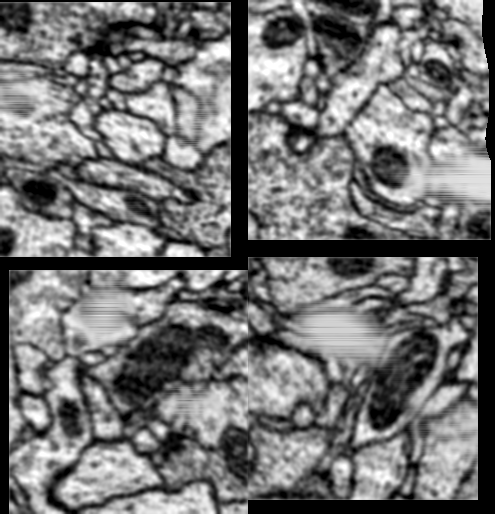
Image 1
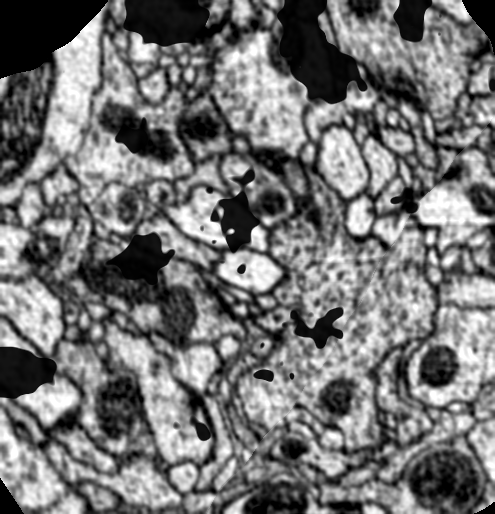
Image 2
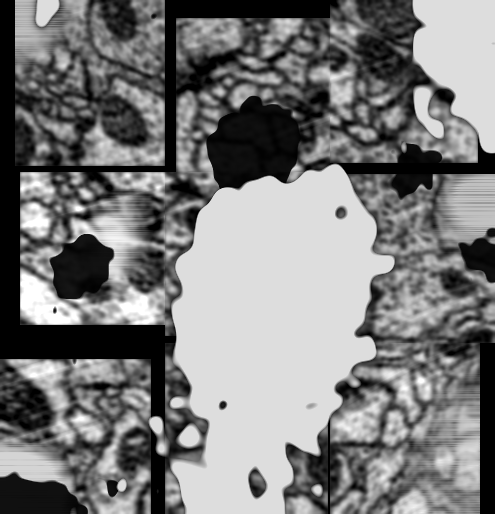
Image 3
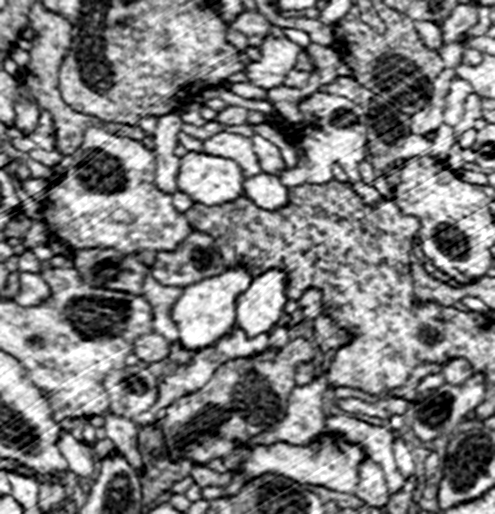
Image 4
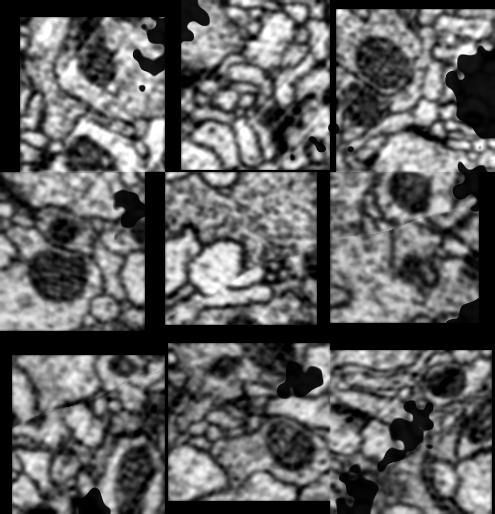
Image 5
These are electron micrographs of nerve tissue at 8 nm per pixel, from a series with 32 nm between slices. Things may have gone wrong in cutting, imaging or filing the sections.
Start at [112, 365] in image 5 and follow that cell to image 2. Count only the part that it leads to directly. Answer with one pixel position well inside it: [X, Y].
[119, 209]

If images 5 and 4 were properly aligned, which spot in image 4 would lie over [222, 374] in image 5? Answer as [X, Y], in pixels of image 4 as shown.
[209, 429]

